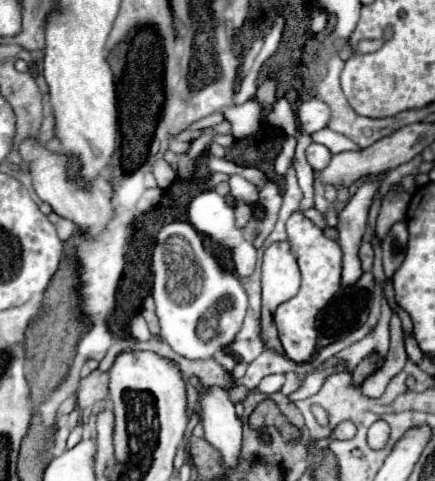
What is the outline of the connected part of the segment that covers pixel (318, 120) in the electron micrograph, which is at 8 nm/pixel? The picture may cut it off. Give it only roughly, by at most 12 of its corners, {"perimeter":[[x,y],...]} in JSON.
{"perimeter":[[317,98],[303,102],[297,112],[305,134],[325,128],[327,104]]}

